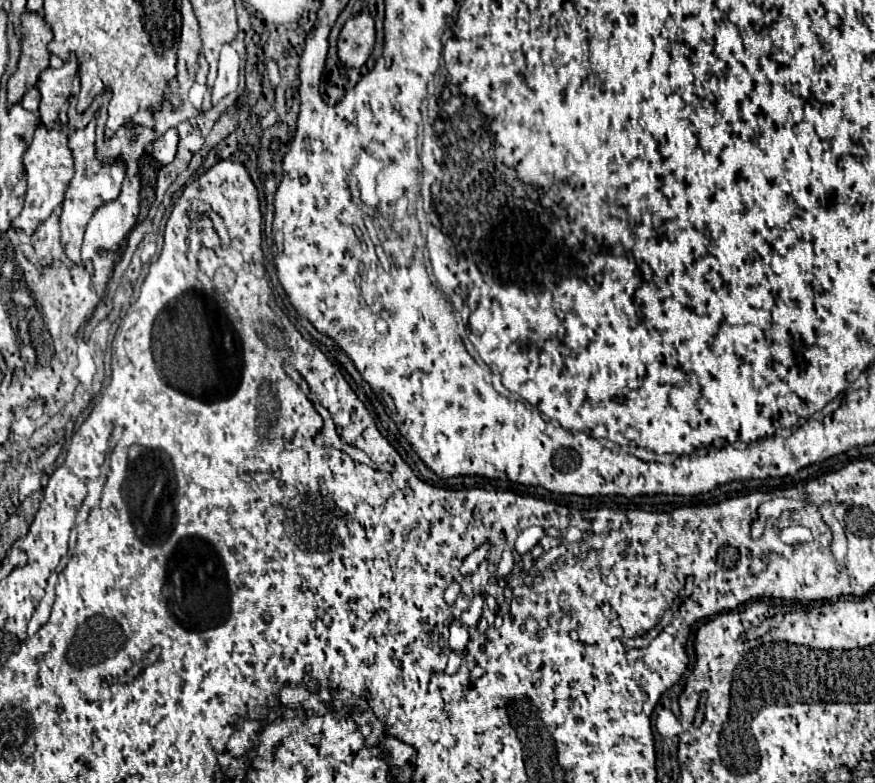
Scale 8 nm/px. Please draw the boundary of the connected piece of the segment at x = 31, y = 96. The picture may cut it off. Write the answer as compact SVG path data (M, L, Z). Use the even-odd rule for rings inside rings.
M32 87L22 97L22 107L28 109L28 111L32 111L32 113L36 113L38 111L38 105L40 105L40 91L36 87Z

